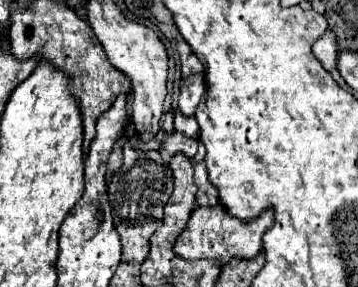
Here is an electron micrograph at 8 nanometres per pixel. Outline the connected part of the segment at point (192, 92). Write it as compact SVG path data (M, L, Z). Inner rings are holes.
M193 74L183 80L181 84L181 96L179 96L179 110L185 116L193 116L197 110L197 104L205 92L203 74Z

